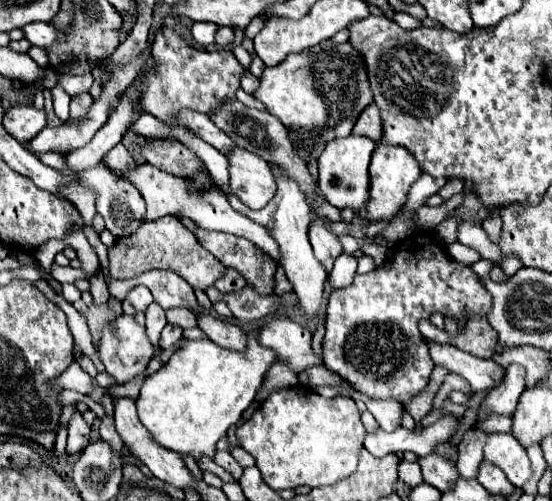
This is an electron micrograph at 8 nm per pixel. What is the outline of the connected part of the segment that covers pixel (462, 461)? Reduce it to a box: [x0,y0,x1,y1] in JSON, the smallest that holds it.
[457,428,485,478]

